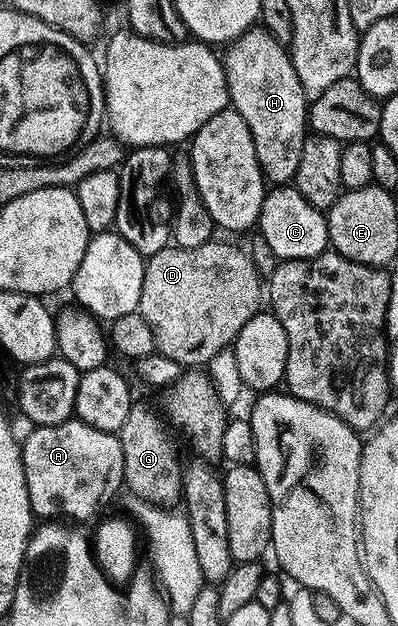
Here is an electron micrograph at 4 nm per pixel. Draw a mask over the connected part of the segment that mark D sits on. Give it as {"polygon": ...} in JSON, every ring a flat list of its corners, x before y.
{"polygon":[[212,241,196,247,168,245,146,260,138,312,149,321,149,329,153,329,156,351,173,357,180,368,195,369,209,364,215,355,234,342,245,321,259,310,259,271,254,261,231,243]]}

